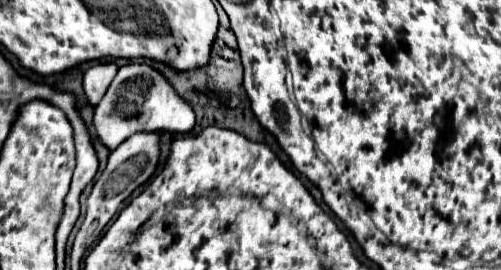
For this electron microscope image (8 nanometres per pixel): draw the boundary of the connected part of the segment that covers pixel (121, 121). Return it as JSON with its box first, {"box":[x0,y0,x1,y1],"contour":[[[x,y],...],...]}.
{"box":[95,63,195,149],"contour":[[[129,63],[119,69],[113,83],[109,85],[105,97],[95,107],[95,129],[99,139],[115,149],[129,135],[137,131],[165,129],[169,133],[189,133],[195,125],[195,113],[187,101],[177,97],[173,85],[167,77],[147,63]]]}

